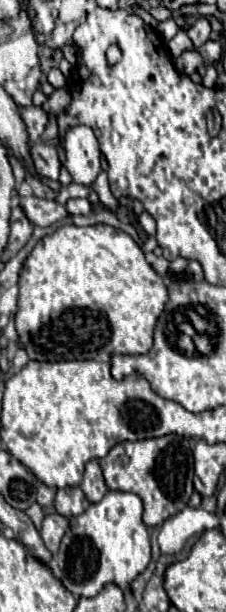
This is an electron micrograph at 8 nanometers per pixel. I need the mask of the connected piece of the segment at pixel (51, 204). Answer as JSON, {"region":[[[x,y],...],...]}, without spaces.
{"region":[[[20,197],[20,205],[22,205],[26,217],[38,227],[48,227],[56,221],[70,217],[66,207],[58,201],[48,201],[48,199],[40,199],[40,197],[26,197],[26,199]]]}

